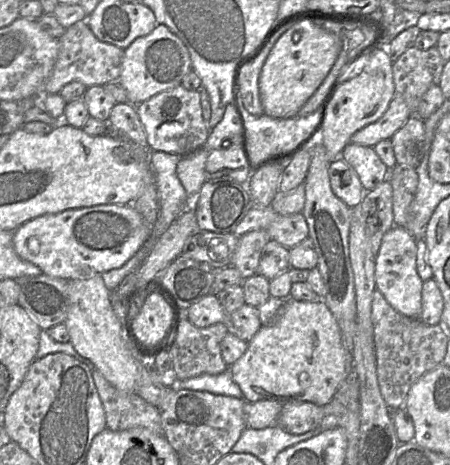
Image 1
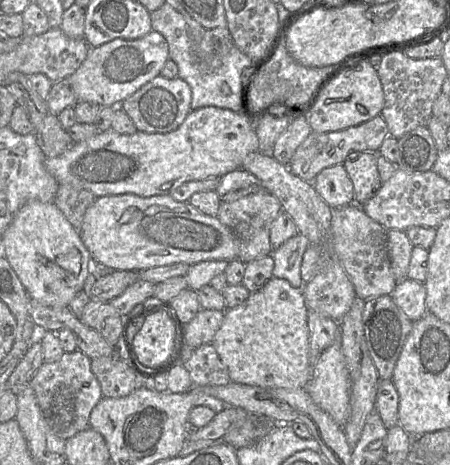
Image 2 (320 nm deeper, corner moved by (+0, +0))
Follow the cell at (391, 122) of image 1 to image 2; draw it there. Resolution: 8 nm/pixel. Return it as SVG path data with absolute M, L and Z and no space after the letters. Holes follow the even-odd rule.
M377 115L369 121L357 126L349 127L340 131L317 133L311 132L310 135L296 149L288 168L289 170L307 182L313 182L316 176L324 168L337 164L343 164L352 154L361 152L374 152L378 150L389 135L387 124L381 115Z

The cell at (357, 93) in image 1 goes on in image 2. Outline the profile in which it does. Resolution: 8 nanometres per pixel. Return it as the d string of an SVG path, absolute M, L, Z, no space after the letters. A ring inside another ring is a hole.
M368 62L350 65L345 70L330 78L317 92L312 103L299 111L307 118L313 132L327 133L357 126L381 114L384 106L384 93L377 70Z

